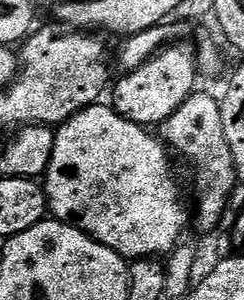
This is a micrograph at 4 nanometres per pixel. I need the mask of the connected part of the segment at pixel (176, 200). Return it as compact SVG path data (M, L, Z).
M99 102L77 112L55 131L52 158L44 177L49 215L87 232L127 261L165 257L178 247L186 220L188 224L188 208L182 205L182 196L170 169L171 153L155 133L154 136L150 133L153 131L128 122L113 107L104 105Z

